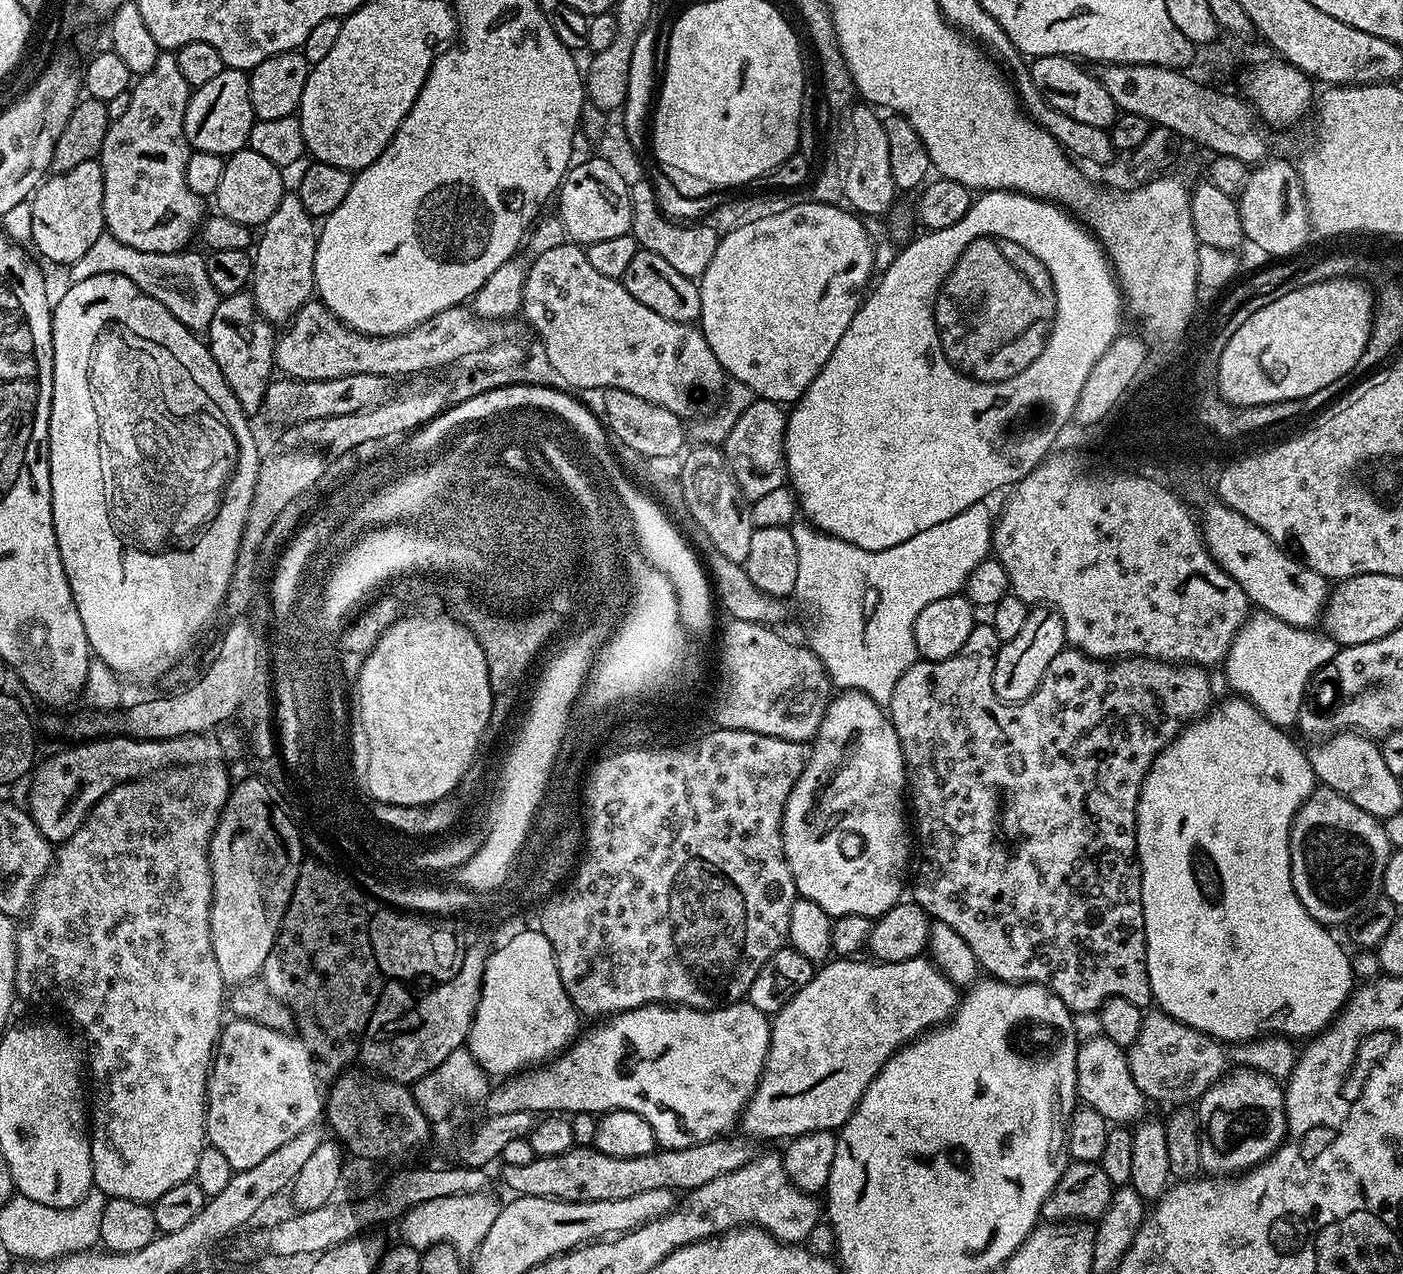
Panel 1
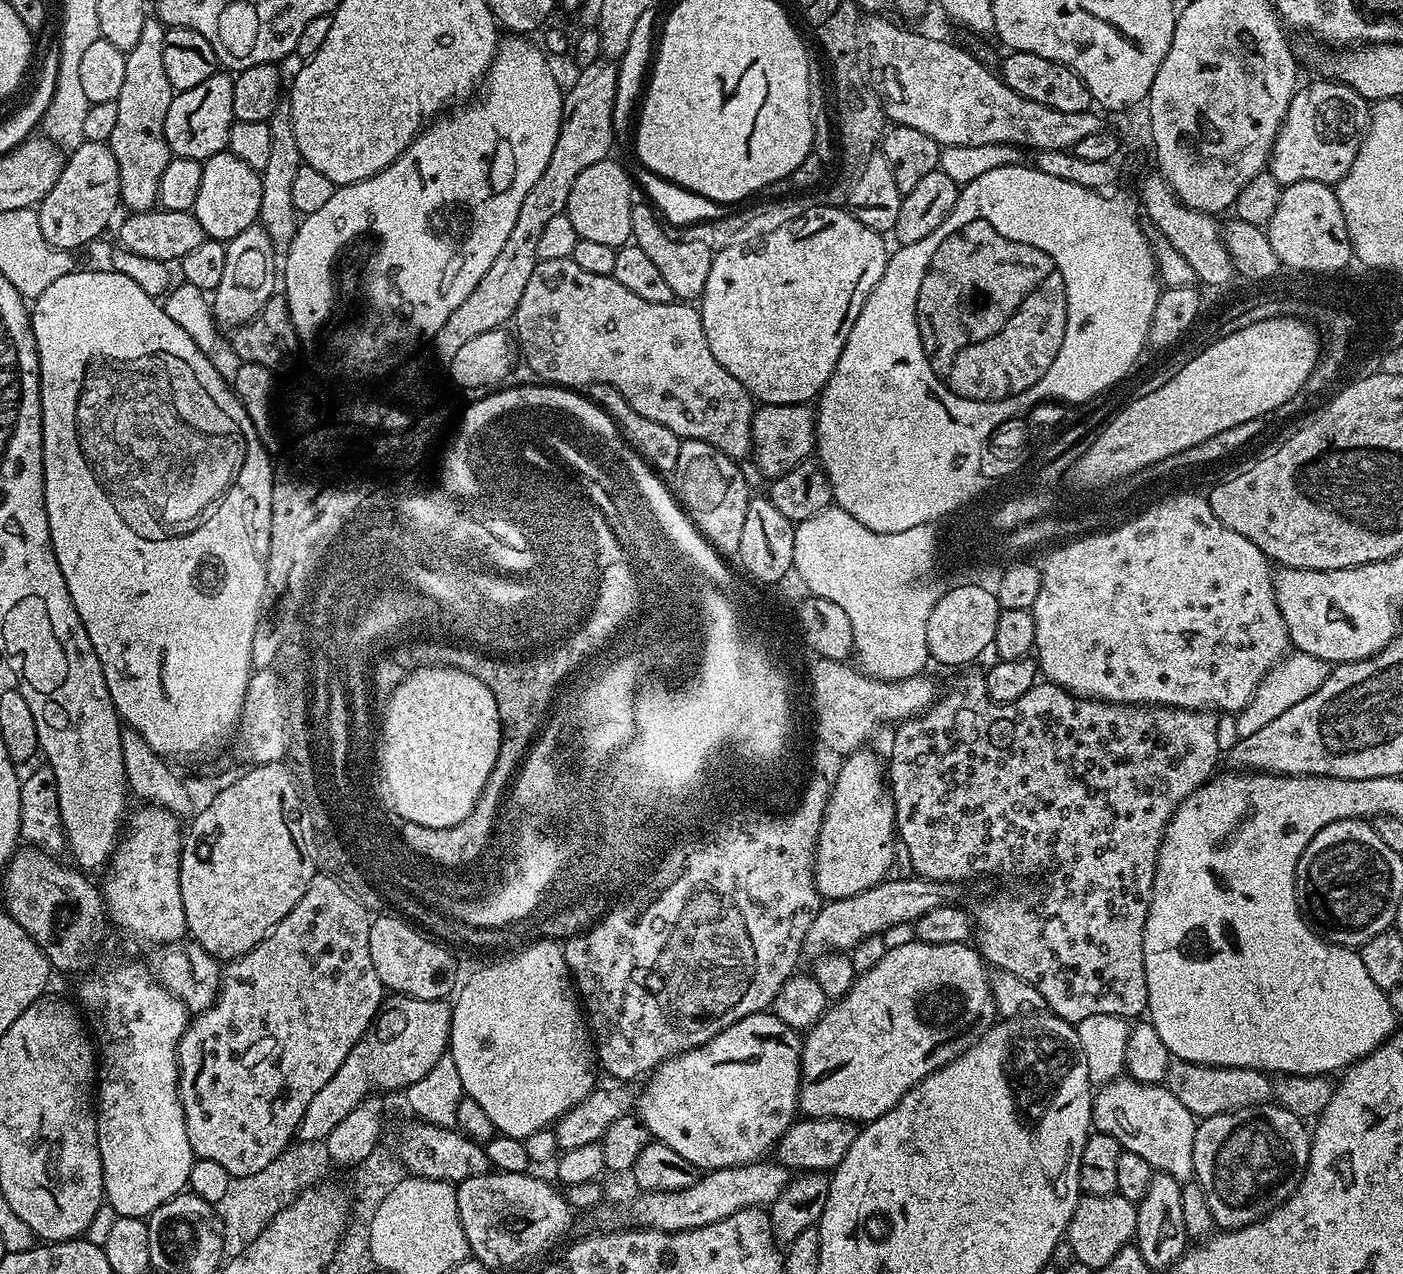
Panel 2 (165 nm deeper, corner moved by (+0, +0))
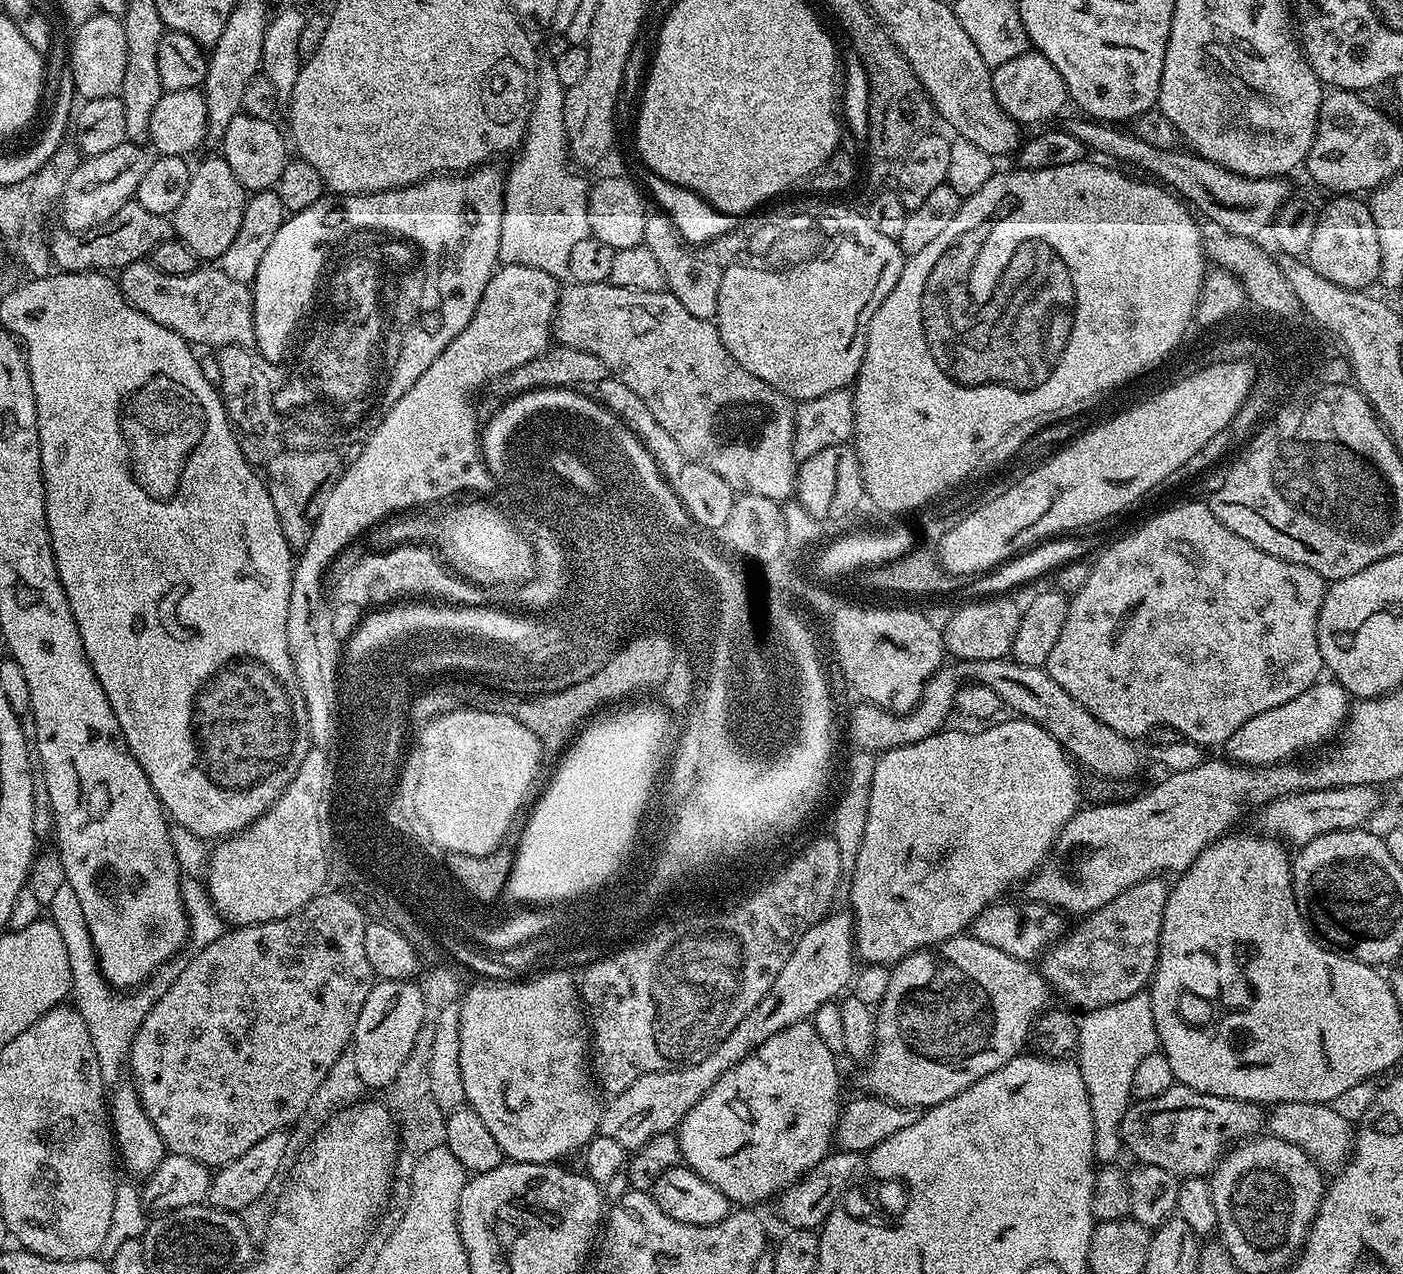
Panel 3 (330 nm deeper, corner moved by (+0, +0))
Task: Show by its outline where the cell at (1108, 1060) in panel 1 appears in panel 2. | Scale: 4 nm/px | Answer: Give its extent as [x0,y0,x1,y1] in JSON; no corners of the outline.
[1092,1078,1197,1182]

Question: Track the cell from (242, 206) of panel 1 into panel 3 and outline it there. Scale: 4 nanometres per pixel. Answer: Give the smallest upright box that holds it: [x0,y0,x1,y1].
[170,155,246,262]

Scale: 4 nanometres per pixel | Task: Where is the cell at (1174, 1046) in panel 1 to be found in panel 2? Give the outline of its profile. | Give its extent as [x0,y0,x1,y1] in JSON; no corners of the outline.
[1166,1060,1273,1118]

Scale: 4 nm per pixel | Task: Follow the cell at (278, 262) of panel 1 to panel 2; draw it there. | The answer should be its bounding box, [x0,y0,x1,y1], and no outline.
[258,102,302,246]

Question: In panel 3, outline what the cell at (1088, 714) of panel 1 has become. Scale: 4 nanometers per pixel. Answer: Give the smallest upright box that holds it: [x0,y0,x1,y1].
[1038,876,1170,1013]

